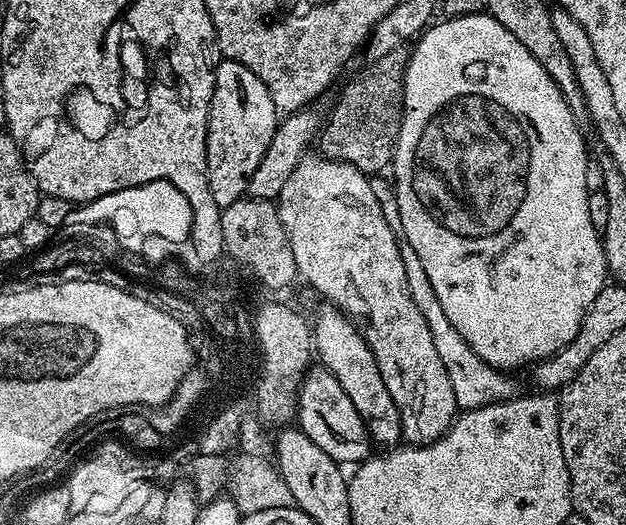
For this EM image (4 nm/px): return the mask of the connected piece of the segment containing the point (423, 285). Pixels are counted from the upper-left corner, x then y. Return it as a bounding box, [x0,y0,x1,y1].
[399,241,520,409]

